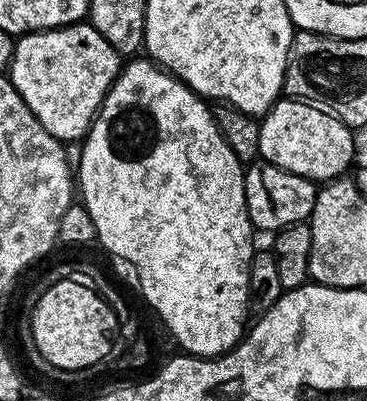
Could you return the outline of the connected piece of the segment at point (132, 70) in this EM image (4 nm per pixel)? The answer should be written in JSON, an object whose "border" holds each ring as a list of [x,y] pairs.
{"border":[[[139,57],[131,60],[136,62],[131,62],[128,66],[126,63],[120,69],[115,85],[103,100],[103,109],[99,111],[99,117],[92,122],[91,131],[88,132],[87,137],[82,139],[83,151],[79,154],[79,166],[77,162],[77,186],[78,189],[79,186],[83,189],[81,202],[86,206],[89,216],[93,216],[98,245],[103,245],[109,253],[131,262],[136,276],[139,277],[139,286],[143,289],[144,300],[159,313],[159,318],[167,325],[168,332],[179,341],[178,349],[196,358],[218,358],[220,354],[228,354],[243,341],[245,327],[248,325],[247,297],[251,287],[249,276],[253,253],[253,247],[251,247],[253,227],[245,200],[245,180],[243,179],[245,166],[221,136],[212,107],[166,70],[156,66],[146,57]]]}

